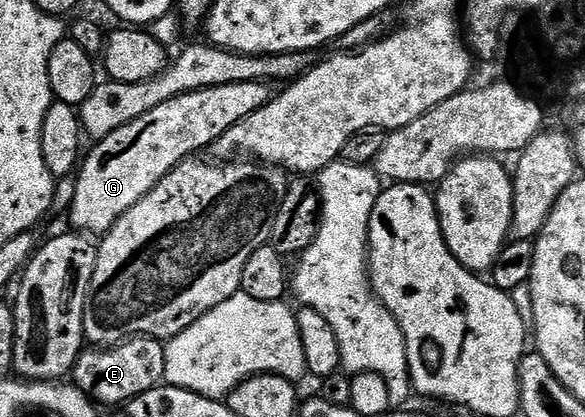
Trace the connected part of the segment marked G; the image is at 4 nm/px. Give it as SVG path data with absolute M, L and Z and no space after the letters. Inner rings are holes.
M265 81L198 89L177 95L161 103L161 107L145 111L141 119L117 127L113 135L98 142L95 150L82 158L77 170L77 195L73 195L69 210L69 218L75 224L72 226L91 235L108 233L113 223L117 223L129 207L149 195L149 191L153 191L169 171L176 169L182 161L202 154L199 153L202 149L210 150L215 141L229 131L229 127L265 107L272 96L272 86Z

